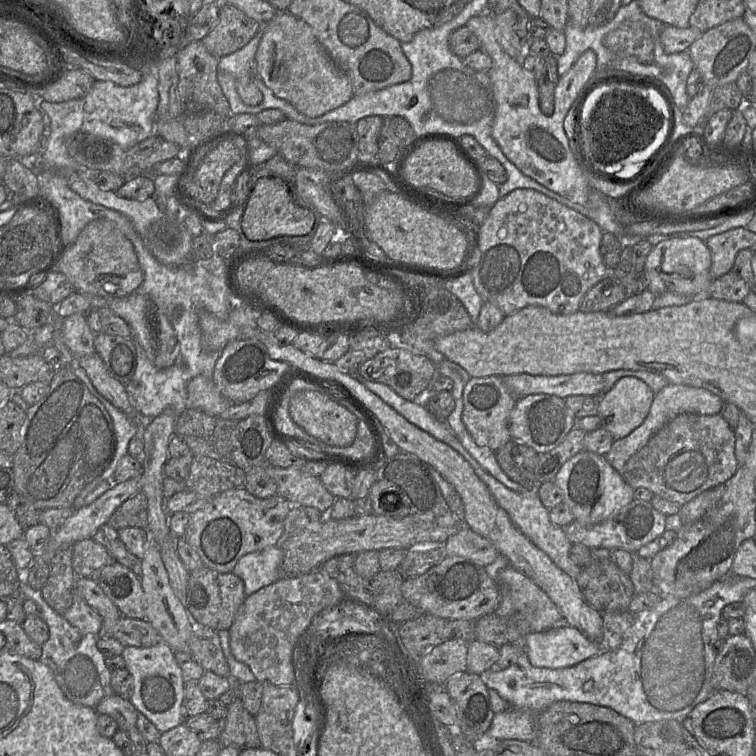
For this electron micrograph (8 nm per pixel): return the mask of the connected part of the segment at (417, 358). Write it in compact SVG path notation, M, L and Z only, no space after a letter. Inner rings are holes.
M389 348L360 364L359 372L367 380L380 382L391 387L406 400L428 406L431 392L428 385L435 371L435 364L426 356L414 354L406 348Z

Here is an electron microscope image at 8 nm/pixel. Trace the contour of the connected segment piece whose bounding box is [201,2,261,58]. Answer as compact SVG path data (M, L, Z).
M221 2L216 26L201 40L206 49L221 58L245 46L261 29L261 24L237 7Z

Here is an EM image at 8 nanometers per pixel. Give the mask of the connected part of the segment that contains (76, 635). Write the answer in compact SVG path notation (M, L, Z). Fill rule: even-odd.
M22 577L19 589L26 599L38 605L40 616L48 625L49 638L41 645L42 653L39 660L52 670L67 699L77 705L95 708L103 698L115 694L111 687L111 671L105 664L106 657L97 648L98 635L84 634L72 626L64 616L48 605L40 590L32 588Z

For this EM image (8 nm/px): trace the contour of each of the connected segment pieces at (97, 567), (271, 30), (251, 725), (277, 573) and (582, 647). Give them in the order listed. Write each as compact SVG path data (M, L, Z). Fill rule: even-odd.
M92 538L80 540L72 547L72 567L77 577L97 581L102 569L114 562L107 549Z
M278 12L263 26L255 61L257 75L278 98L288 101L308 117L318 117L354 96L349 77L331 59L312 28L289 12Z
M238 697L227 707L227 716L223 720L218 740L222 747L235 747L241 751L261 747L255 717L246 710L242 700Z
M271 546L242 556L232 573L243 580L247 597L262 587L286 577L282 561L282 548Z
M567 624L524 637L524 652L534 667L551 669L574 666L599 654L600 644Z

